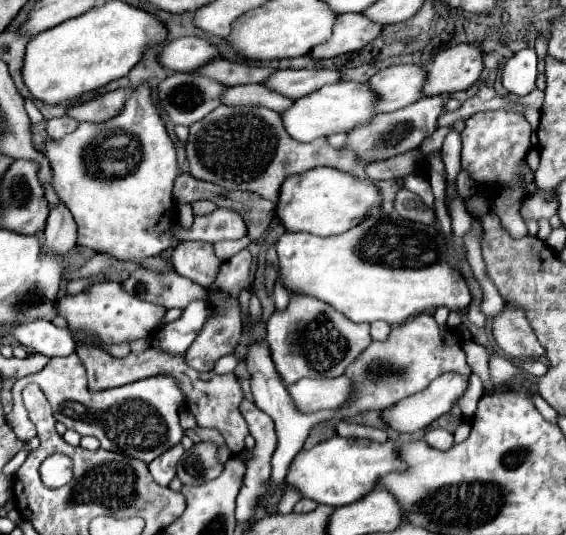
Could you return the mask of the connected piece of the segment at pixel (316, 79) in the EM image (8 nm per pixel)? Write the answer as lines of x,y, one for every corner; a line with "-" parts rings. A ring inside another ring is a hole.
277,70
261,84
277,94
287,98
301,98
313,90
319,90
325,84
339,82
341,74
337,70

